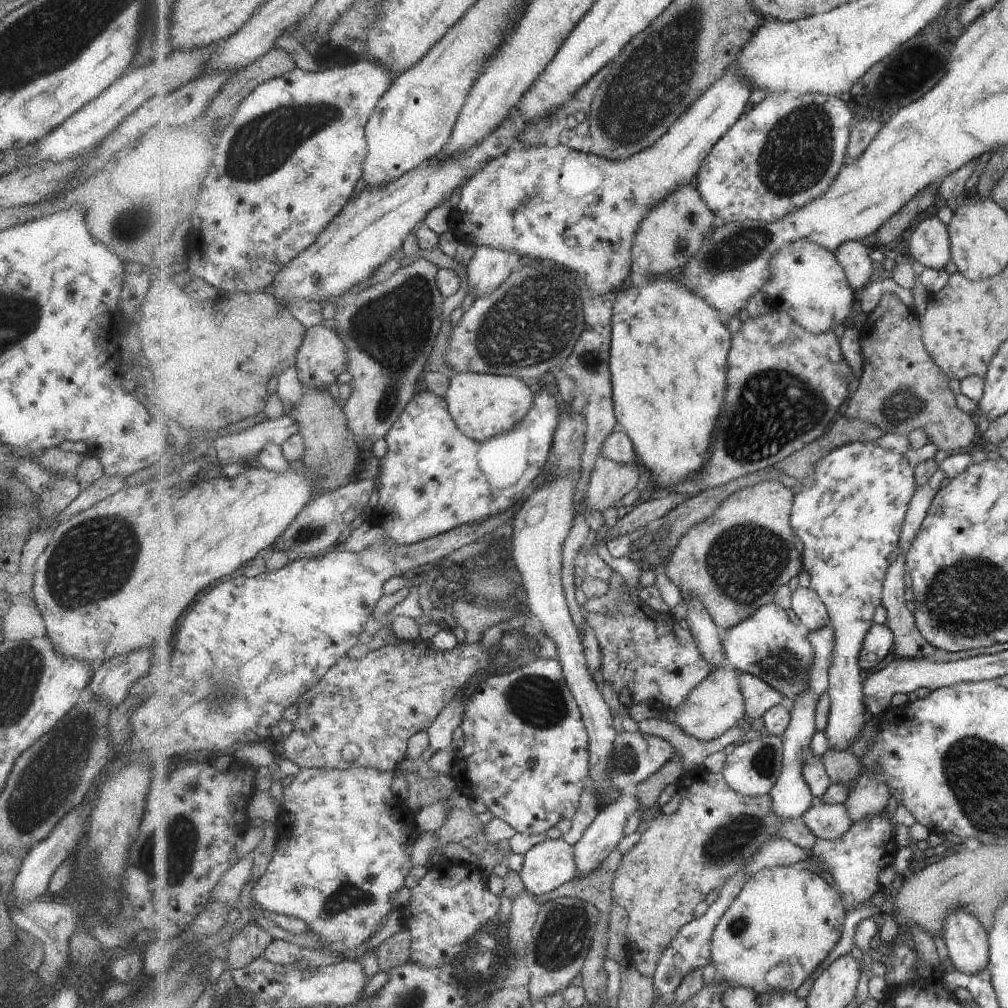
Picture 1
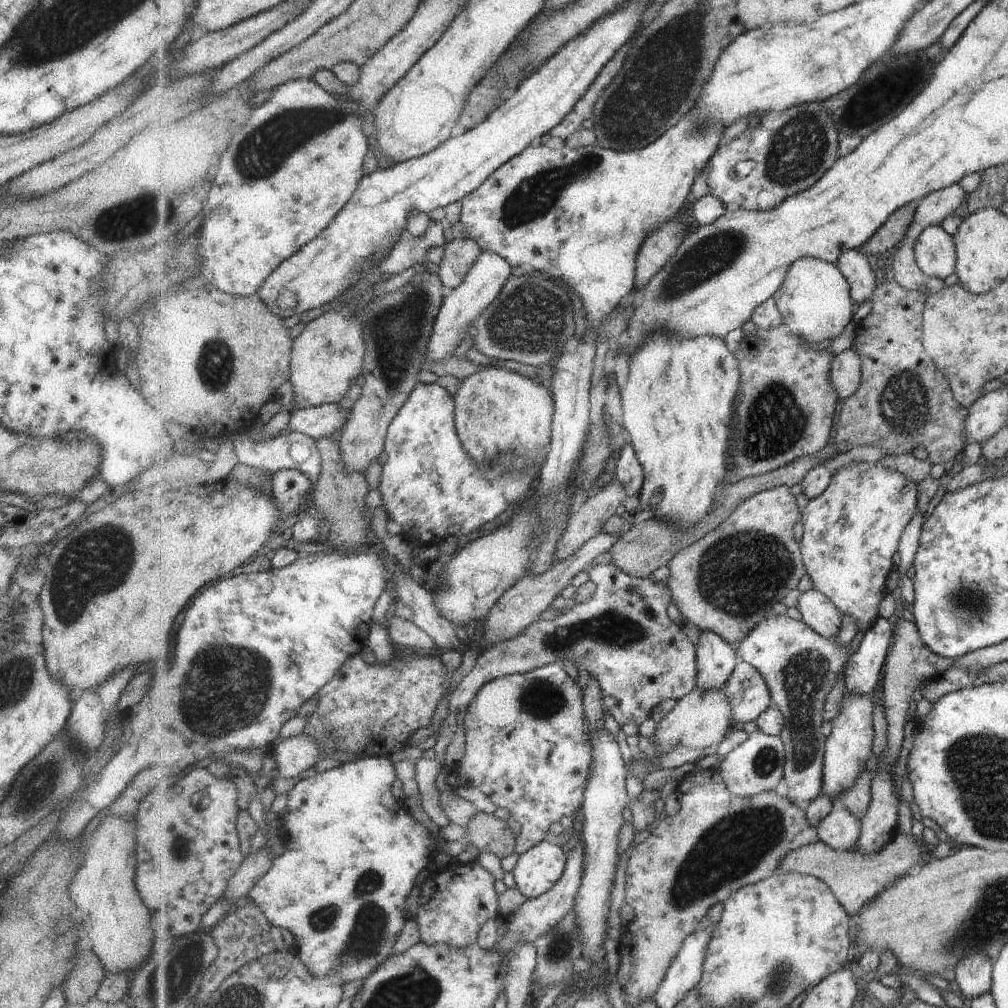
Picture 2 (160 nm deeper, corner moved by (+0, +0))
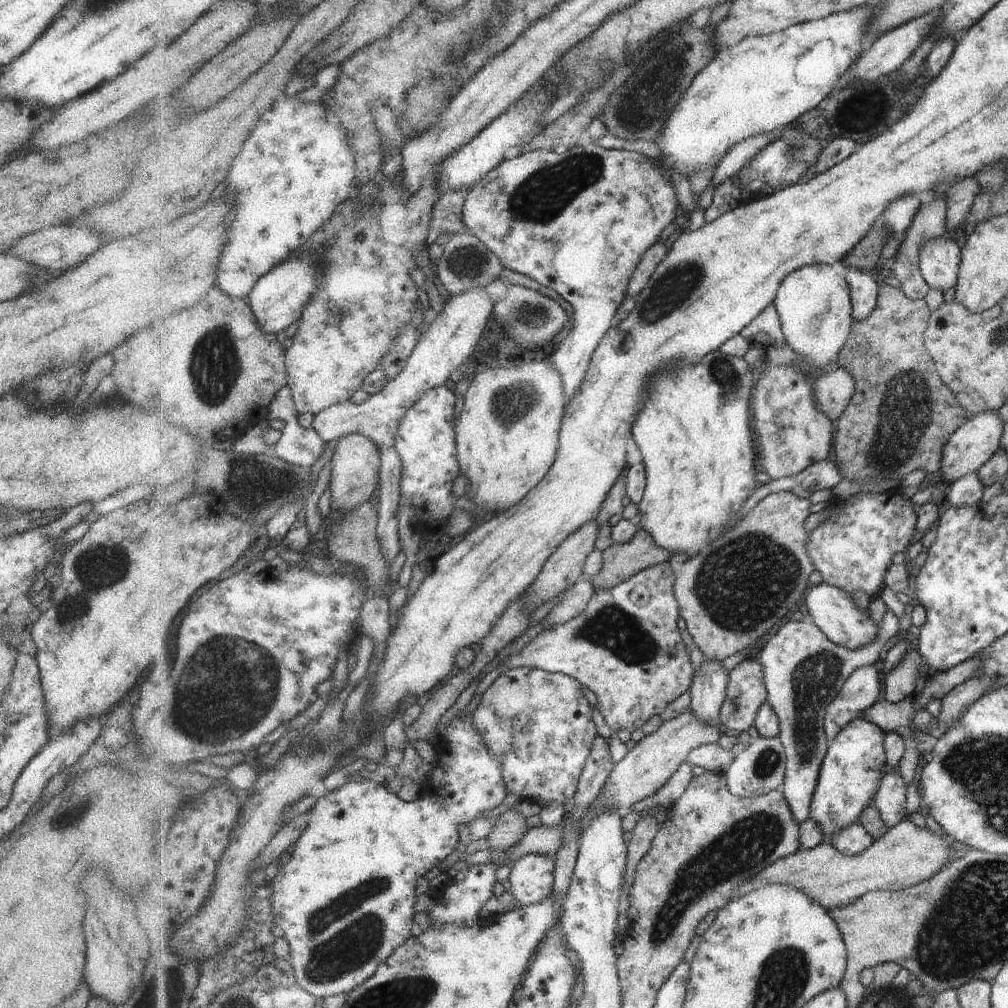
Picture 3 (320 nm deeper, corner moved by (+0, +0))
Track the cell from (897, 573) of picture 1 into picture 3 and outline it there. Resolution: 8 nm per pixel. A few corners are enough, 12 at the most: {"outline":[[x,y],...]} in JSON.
{"outline":[[908,649],[884,680],[884,700],[902,703],[917,692],[917,678],[930,671]]}

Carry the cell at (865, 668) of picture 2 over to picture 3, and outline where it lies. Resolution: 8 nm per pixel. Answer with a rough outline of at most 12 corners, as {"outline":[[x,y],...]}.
{"outline":[[856,670],[826,716],[826,735],[843,729],[880,700],[879,672]]}

